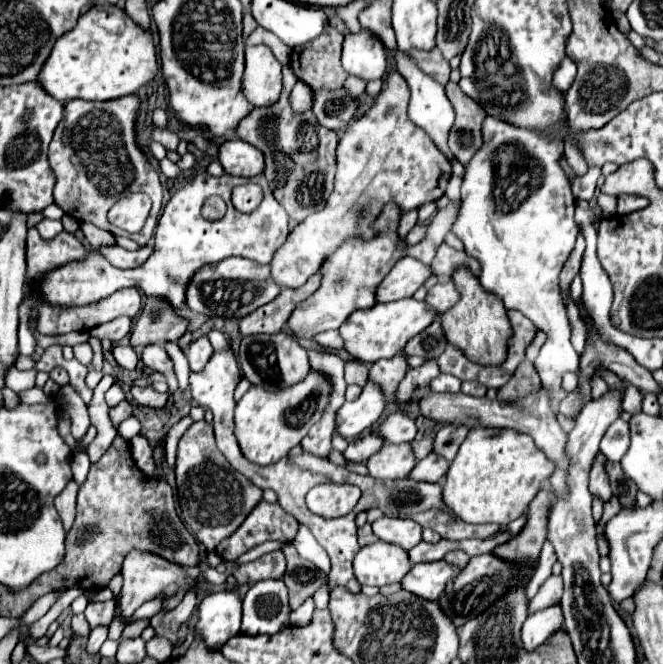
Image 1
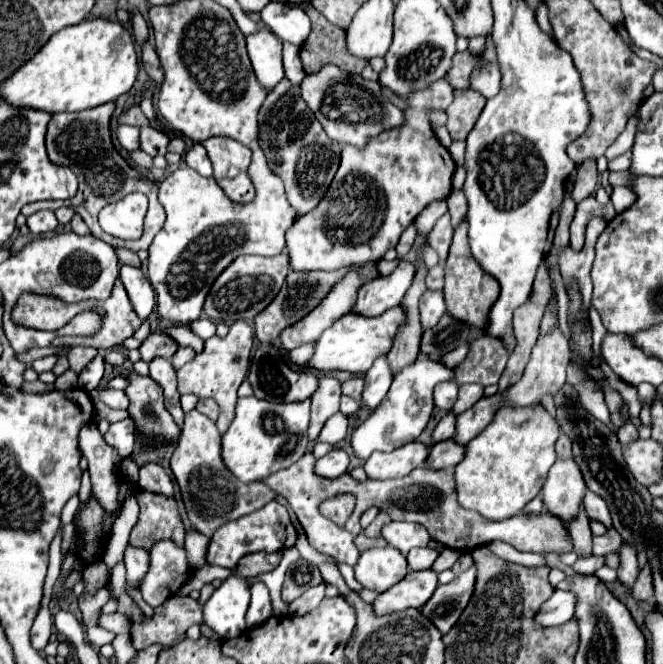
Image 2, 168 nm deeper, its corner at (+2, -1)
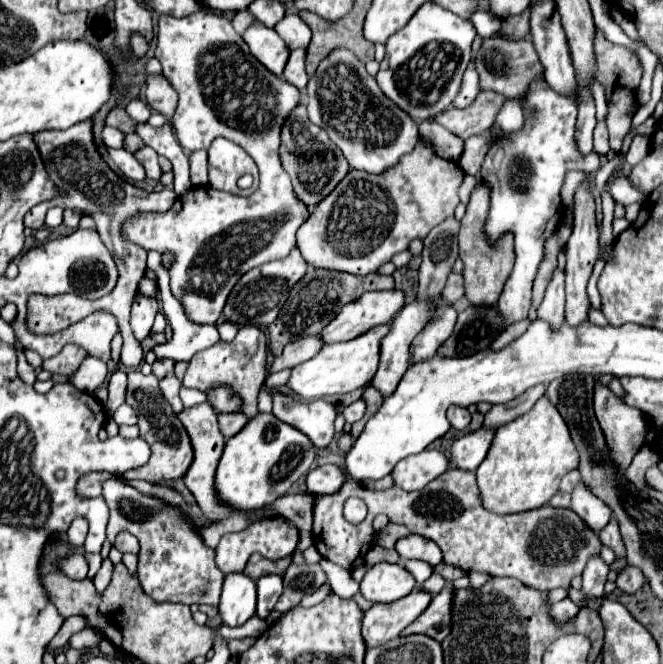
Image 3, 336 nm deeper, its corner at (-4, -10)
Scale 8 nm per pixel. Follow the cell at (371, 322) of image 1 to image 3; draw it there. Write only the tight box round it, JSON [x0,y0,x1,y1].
[288,326,390,400]

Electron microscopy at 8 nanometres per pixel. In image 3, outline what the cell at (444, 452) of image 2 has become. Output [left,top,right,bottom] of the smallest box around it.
[450,428,494,470]

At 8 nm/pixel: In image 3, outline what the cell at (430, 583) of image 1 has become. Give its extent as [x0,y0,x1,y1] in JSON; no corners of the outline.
[362,588,432,648]

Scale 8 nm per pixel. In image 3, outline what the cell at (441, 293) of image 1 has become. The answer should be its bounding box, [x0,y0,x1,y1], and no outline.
[410,306,456,364]

